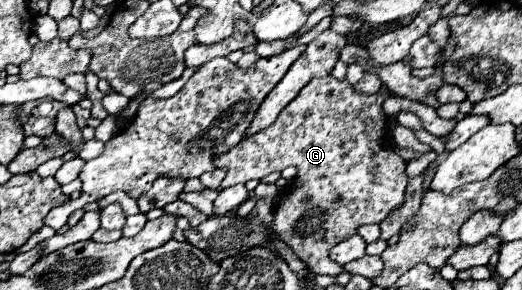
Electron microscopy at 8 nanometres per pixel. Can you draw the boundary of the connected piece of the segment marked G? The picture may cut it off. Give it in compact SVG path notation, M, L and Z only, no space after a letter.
M331 74L323 78L313 78L299 92L299 96L281 110L281 114L271 126L249 134L237 146L233 146L233 150L227 150L225 154L221 154L221 158L215 158L217 168L227 170L221 188L229 188L237 182L249 182L253 178L267 176L287 166L295 166L299 170L295 180L291 180L287 188L287 200L283 200L275 208L273 232L309 266L313 274L343 274L343 266L339 266L337 262L329 262L331 248L341 240L353 236L359 226L379 224L393 208L403 204L403 192L409 178L405 174L405 160L399 158L393 150L387 150L389 136L383 102L389 96L389 92L377 92L371 96L361 94L353 90L353 84L349 80L337 80Z

